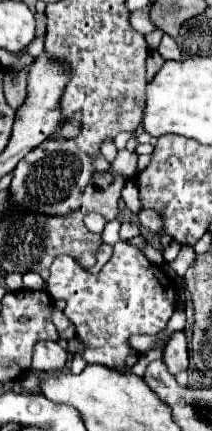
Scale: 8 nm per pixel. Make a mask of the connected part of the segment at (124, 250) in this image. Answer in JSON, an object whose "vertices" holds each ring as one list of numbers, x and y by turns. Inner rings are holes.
{"vertices":[[117,241,111,259,97,273,81,269,67,255,57,257,47,279,47,293,67,303,65,315,75,325,77,339,87,347,83,357,89,363,123,367,129,355,137,355,127,345,127,339,135,333,155,335,155,331,163,331,175,311,173,297,177,283,165,276,163,267,149,263,135,245]]}

